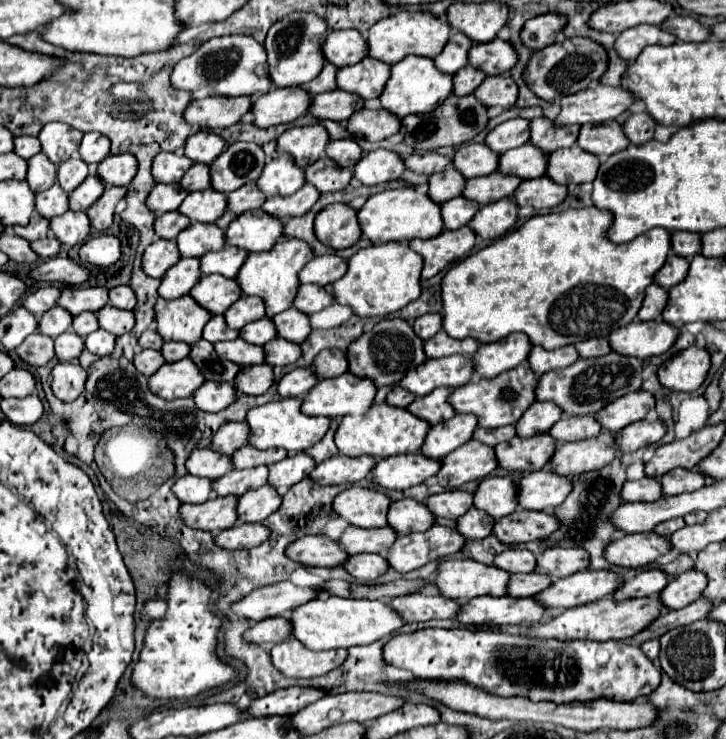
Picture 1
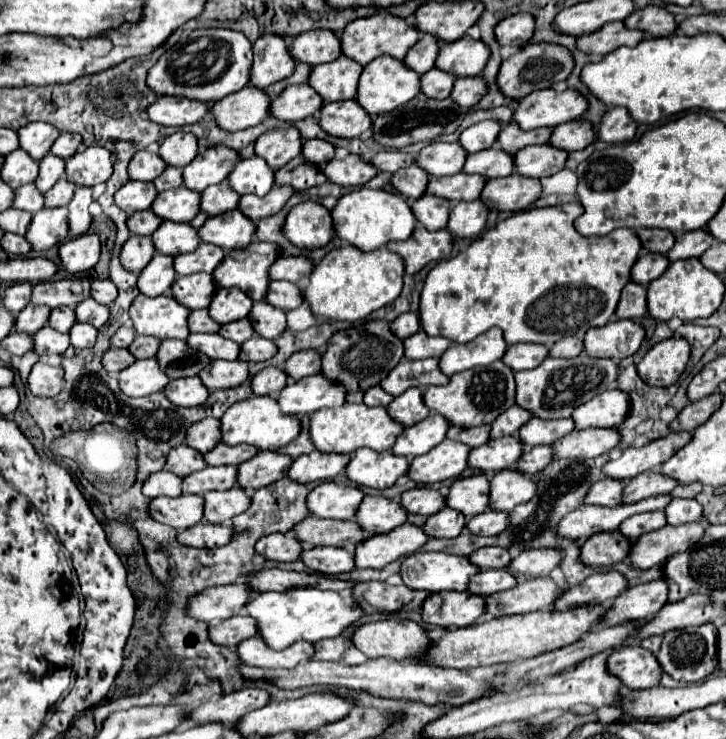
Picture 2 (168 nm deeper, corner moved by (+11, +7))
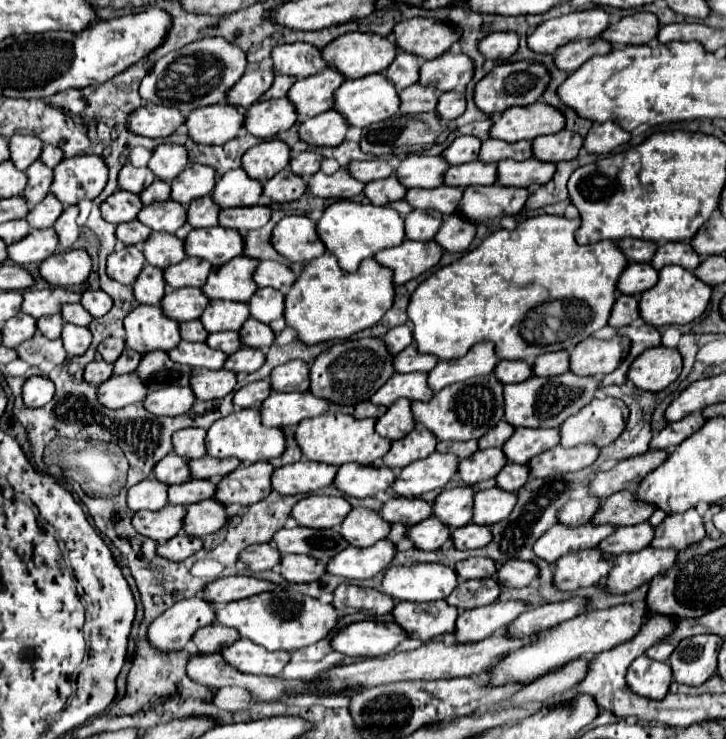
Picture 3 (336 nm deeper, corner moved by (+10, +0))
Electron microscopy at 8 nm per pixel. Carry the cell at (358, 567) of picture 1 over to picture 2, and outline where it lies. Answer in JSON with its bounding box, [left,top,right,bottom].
[301,547,353,575]

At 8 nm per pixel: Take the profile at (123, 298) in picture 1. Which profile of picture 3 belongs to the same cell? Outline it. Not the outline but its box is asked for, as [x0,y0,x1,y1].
[82,290,114,318]

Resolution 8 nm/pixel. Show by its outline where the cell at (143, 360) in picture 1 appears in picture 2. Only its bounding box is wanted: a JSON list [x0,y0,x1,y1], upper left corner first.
[101,349,135,375]

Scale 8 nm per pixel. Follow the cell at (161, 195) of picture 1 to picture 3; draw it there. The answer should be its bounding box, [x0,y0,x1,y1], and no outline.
[100,190,142,224]

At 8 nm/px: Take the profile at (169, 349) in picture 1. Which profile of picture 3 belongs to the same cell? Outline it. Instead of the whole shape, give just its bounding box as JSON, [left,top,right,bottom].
[114,348,142,374]

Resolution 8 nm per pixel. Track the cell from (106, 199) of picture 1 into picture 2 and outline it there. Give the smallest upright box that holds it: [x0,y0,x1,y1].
[67,189,91,237]

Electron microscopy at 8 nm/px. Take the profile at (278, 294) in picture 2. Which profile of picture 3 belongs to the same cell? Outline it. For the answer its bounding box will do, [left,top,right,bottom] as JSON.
[248,288,284,324]

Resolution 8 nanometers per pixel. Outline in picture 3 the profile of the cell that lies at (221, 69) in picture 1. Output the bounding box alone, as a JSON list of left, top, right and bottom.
[140,36,246,114]

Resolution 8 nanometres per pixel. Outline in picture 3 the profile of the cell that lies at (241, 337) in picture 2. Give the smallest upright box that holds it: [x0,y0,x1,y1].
[206,332,242,354]

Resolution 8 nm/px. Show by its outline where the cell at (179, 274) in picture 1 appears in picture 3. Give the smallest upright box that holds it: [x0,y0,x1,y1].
[134,264,166,304]

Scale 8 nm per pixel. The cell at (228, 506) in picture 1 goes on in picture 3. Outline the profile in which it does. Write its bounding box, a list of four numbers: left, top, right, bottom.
[132,504,186,544]

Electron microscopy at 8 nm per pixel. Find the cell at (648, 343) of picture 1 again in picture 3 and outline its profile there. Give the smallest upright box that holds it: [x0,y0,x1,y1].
[570,334,630,376]

